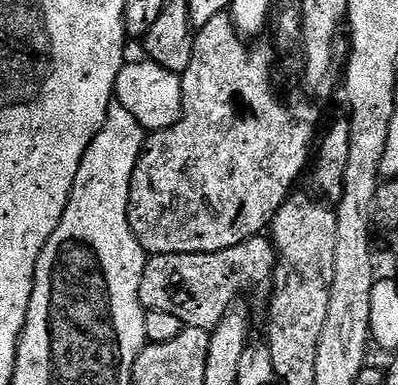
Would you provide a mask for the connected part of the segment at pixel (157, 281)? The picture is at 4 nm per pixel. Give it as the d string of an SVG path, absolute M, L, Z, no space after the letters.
M265 235L252 237L218 253L153 255L145 263L139 283L139 299L146 310L171 311L171 315L178 317L190 329L211 331L244 289L257 289L268 281L270 284L278 264L276 248Z

